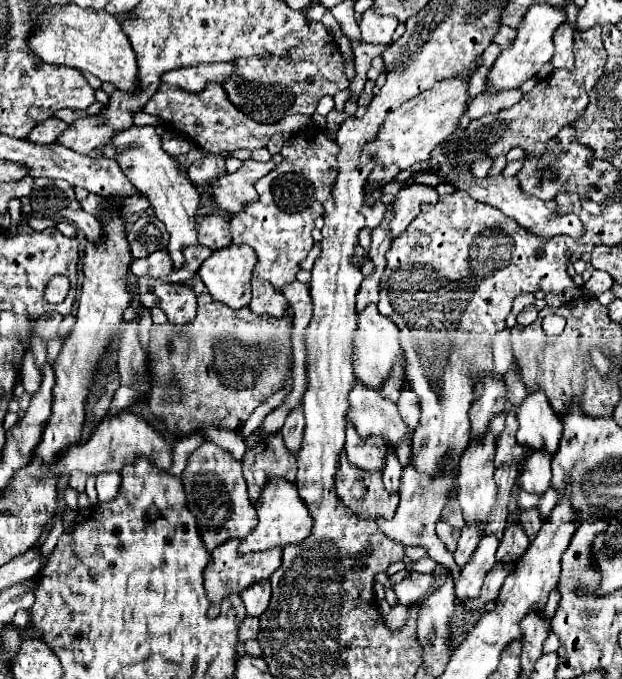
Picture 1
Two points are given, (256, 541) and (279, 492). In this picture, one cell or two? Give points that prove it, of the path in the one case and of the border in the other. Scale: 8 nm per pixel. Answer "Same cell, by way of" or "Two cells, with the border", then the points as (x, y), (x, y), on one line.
Same cell, by way of (268, 517)

